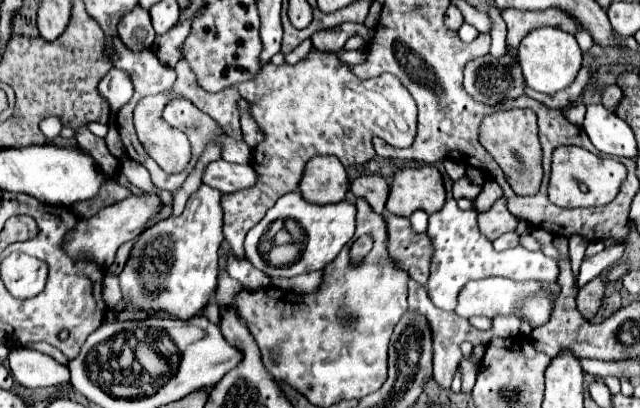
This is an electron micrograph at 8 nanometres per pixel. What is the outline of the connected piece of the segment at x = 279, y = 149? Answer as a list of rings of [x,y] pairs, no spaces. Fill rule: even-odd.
[[[312,50],[302,62],[296,66],[284,64],[266,64],[260,72],[258,78],[250,82],[238,84],[238,90],[242,98],[250,100],[250,114],[258,122],[258,126],[264,130],[266,138],[254,148],[254,168],[258,170],[260,178],[254,188],[250,190],[238,190],[232,194],[222,196],[222,208],[224,208],[224,238],[232,248],[234,256],[242,256],[242,242],[246,232],[260,222],[260,218],[266,214],[270,206],[284,194],[284,192],[294,192],[298,188],[300,176],[304,172],[304,166],[310,158],[314,156],[324,156],[324,154],[334,154],[344,166],[352,164],[364,164],[374,158],[374,148],[372,148],[372,138],[378,136],[384,142],[396,146],[396,148],[406,148],[414,142],[416,134],[416,102],[412,94],[404,88],[400,80],[390,74],[385,73],[377,77],[377,80],[360,80],[358,76],[352,74],[348,64],[340,62],[338,52],[320,52]]]

